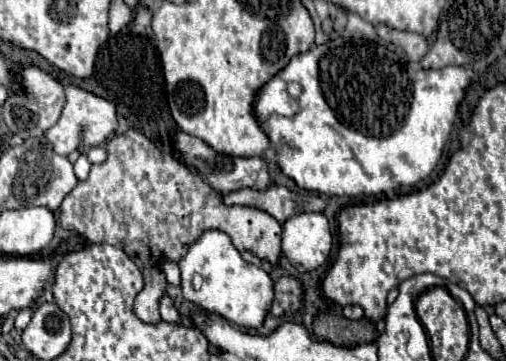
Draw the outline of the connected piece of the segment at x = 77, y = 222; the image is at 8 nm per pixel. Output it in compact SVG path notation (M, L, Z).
M128 129L126 133L114 135L106 143L106 161L92 165L88 181L78 183L62 201L58 223L62 229L74 229L78 235L86 237L92 243L108 243L120 247L144 273L144 289L138 293L134 301L134 313L138 319L146 323L160 321L160 299L166 291L166 277L162 271L162 259L178 263L184 255L188 245L198 241L204 231L218 229L230 235L234 247L238 251L250 249L260 259L268 259L270 263L278 263L282 253L282 227L274 217L260 209L252 207L238 207L238 205L224 205L222 195L212 189L206 181L202 181L196 173L188 171L182 163L178 163L170 153L160 151L150 139L146 139L140 131Z

